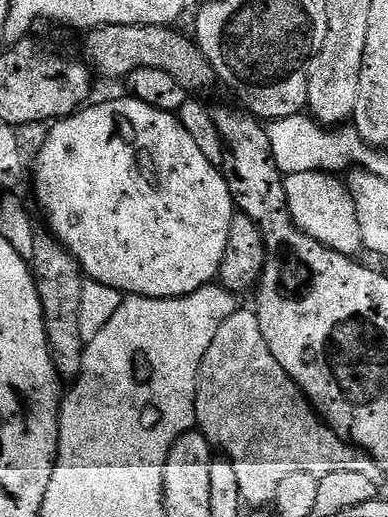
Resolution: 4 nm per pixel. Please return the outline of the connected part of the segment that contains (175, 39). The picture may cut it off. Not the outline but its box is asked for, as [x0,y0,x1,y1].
[82,26,217,93]

